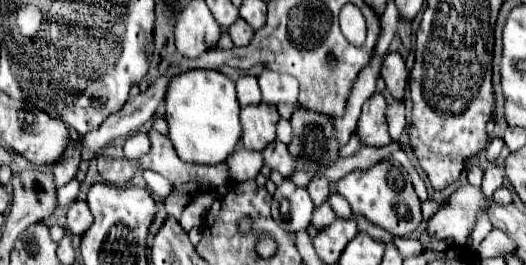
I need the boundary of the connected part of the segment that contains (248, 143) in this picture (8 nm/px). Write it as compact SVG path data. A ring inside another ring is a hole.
M263 101L241 109L243 145L249 151L261 151L263 145L275 141L275 123L280 115L277 106Z

